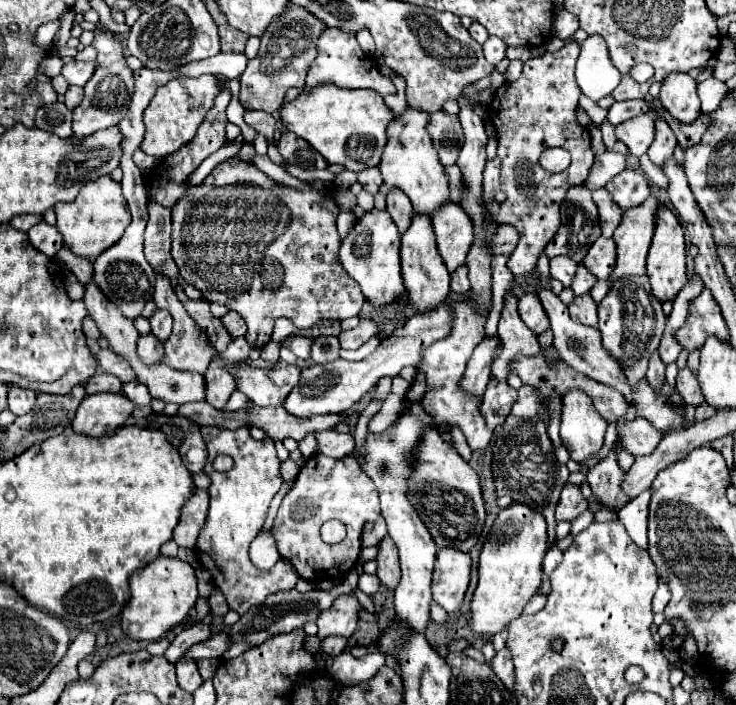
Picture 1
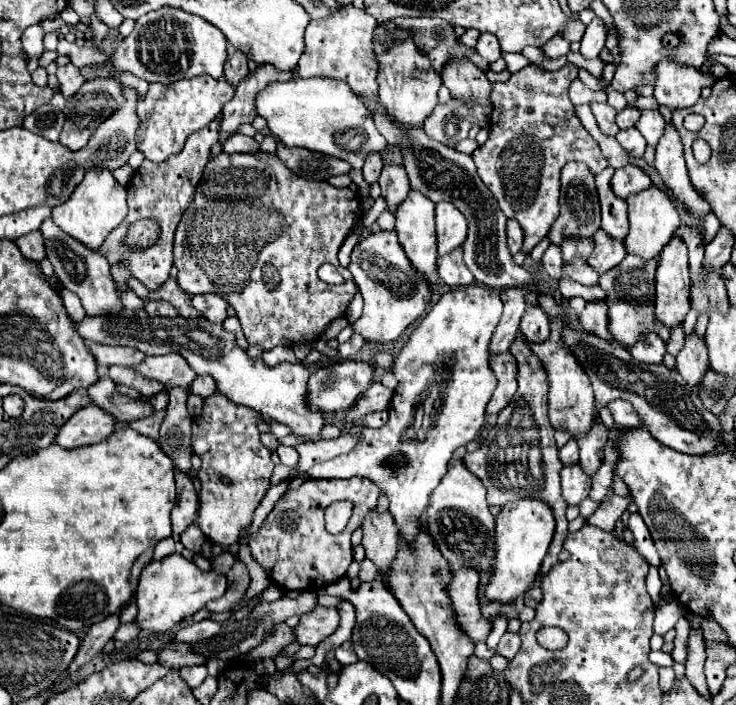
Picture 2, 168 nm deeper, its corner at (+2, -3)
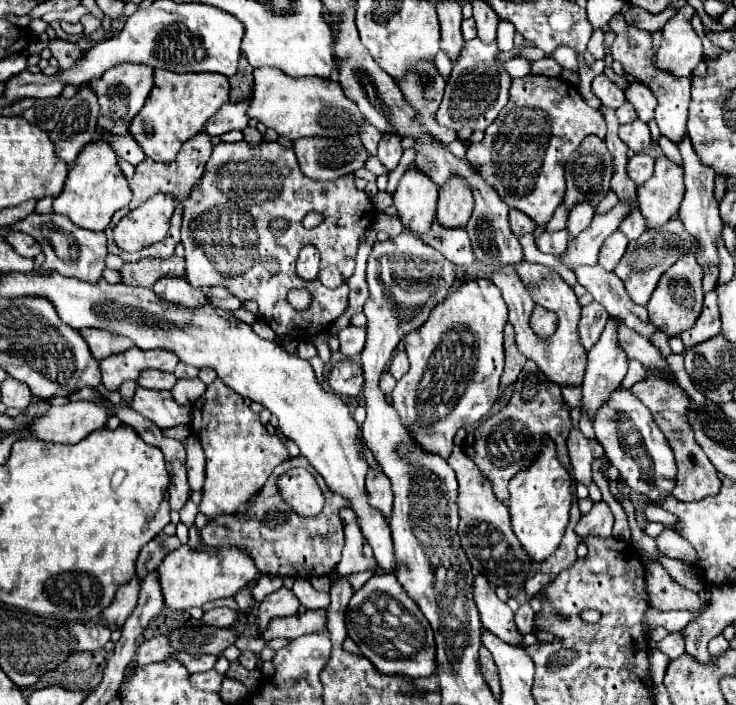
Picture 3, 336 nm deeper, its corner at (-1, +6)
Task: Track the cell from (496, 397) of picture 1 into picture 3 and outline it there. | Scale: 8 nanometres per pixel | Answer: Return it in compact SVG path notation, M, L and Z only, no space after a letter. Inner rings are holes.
M510 323L504 329L504 353L506 353L506 367L504 367L500 383L502 385L510 385L510 383L516 381L518 373L522 371L522 367L526 363L526 357L518 351L518 347L514 343L514 331L512 331Z

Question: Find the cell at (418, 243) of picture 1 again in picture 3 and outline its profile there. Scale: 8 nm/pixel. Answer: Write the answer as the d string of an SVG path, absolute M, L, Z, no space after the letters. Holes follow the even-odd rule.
M410 167L394 193L394 207L398 209L398 217L406 229L416 235L428 233L430 225L436 217L436 201L438 187L424 173Z

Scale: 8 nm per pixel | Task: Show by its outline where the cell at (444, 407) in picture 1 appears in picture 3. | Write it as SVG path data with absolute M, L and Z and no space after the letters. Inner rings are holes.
M472 279L436 305L422 327L404 337L410 369L394 387L392 405L422 451L448 459L456 431L482 421L492 409L504 371L502 331L506 321L500 289L490 279Z

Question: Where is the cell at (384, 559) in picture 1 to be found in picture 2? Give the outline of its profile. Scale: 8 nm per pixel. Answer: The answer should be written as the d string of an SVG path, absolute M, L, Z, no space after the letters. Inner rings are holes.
M371 510L361 524L361 532L363 532L363 548L367 552L367 558L373 560L379 570L385 572L399 550L397 544L399 528L393 516L389 514L389 510L385 512Z

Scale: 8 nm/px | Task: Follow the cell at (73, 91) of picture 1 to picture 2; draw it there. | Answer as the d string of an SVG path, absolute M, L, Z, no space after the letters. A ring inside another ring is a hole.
M73 64L59 66L57 68L57 78L59 78L59 86L61 86L63 96L71 96L85 82L85 78L79 72L79 68L75 68Z

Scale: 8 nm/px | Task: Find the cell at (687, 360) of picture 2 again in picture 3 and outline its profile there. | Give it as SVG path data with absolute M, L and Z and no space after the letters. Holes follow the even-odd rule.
M710 291L704 297L704 307L696 323L680 337L684 341L684 349L688 351L688 347L696 347L696 343L704 343L704 339L710 339L718 333L720 333L720 311L716 305L716 291Z

